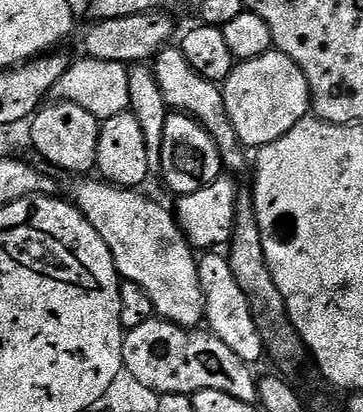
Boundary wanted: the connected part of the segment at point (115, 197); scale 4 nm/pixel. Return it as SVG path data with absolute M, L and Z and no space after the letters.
M79 180L70 197L105 240L120 279L141 284L153 300L156 315L165 322L195 328L204 321L203 293L199 287L199 263L175 215L159 202L139 194L138 189L112 186L106 180Z

